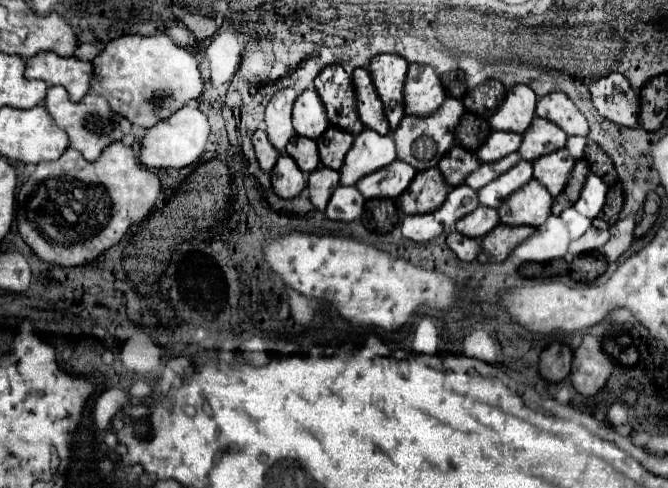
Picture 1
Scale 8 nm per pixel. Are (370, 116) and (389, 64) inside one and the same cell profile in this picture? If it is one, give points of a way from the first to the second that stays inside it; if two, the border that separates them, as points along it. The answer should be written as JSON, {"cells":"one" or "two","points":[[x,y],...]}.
{"cells":"two","points":[[368,69],[371,79],[375,84],[375,89],[379,94],[379,99],[383,102],[390,130]]}

